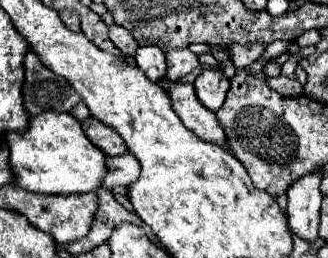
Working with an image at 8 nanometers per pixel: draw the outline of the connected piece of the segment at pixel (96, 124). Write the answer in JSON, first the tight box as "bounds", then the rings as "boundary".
{"bounds":[82,117,128,157],"boundary":[[[94,117],[84,119],[84,121],[82,121],[82,129],[84,129],[84,133],[88,135],[88,139],[90,139],[96,147],[100,147],[108,157],[122,155],[122,153],[128,151],[124,139],[122,139],[116,131],[112,131],[108,125],[104,125],[102,121],[98,121],[98,119],[94,119]]]}

